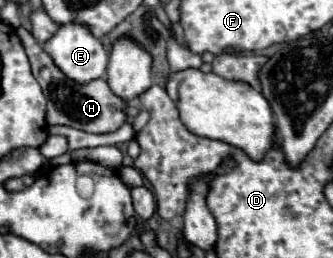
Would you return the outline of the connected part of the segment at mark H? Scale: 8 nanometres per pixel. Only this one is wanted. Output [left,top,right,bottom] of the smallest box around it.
[17,27,125,133]

